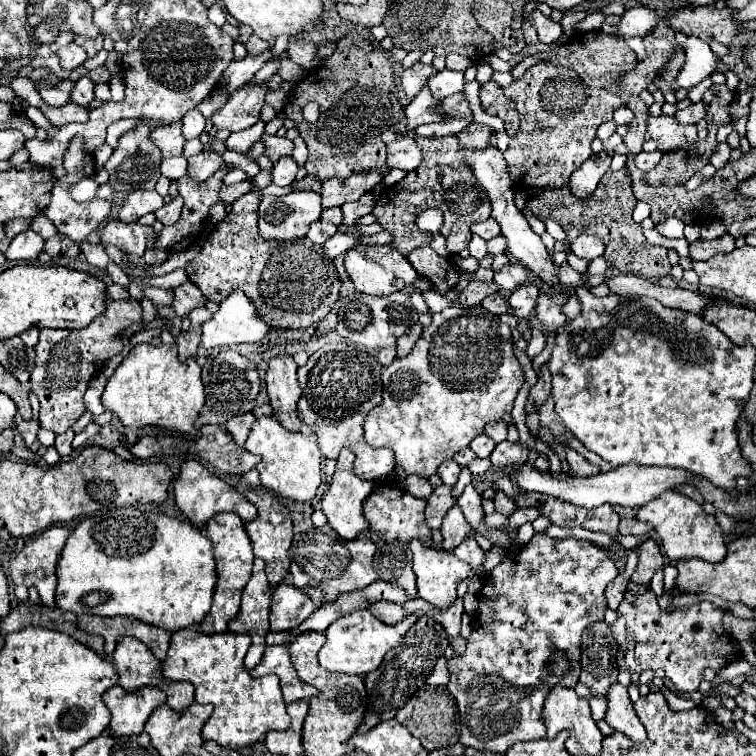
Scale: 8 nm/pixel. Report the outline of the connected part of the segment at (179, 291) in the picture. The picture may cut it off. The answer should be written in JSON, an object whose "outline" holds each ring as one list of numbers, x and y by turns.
{"outline":[[184,282,182,286,178,286,178,288,174,290,174,298,176,298,176,300,174,300,172,308,174,308,174,312,176,312,178,318,182,318,182,316,186,316,190,310,206,304,206,298,202,296,200,288,198,288,196,284,192,284,192,282]]}

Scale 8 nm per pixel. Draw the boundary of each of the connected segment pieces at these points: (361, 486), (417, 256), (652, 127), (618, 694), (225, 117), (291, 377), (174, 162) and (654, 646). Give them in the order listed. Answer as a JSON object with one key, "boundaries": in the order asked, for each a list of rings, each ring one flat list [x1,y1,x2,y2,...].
{"boundaries":[[[342,450,340,456,338,456,338,462,336,462,336,472,332,476,332,484,328,488,328,492,324,494,322,498,322,510,328,518,328,524,344,538,344,540,352,540,356,538,360,532,368,530,368,522,364,518,364,512,362,512,362,502,366,500,366,496,374,490,374,484,372,482,366,482,366,480,360,480,354,470,352,470,352,464,354,464,354,452,350,450]],[[430,246,412,250,406,258,414,266,414,270,420,276,428,278,434,290,438,290,440,294,444,294,446,290,458,284,458,270,454,268,454,264,448,258,442,258,440,254,436,254]],[[660,116,660,118,648,118,648,134,654,142,658,142,658,150,674,152,674,150,692,150,698,144,698,132,694,124,682,126,676,122,676,118]],[[616,682,612,690,608,692,608,712,606,712,606,722,620,734,628,736,632,742,644,742,646,740,646,730,642,722,636,716,634,704,628,698,628,692,622,684]],[[264,84,260,86,244,86,236,90,228,98,228,102,212,114,212,126,216,130,230,130,240,132,250,128,258,122,258,114,264,106,264,96,268,94,268,88]],[[276,356,270,360,266,370,266,388,276,420,290,432,300,432,302,422,296,416,296,404,302,388,296,378,296,362,292,356]],[[178,156,178,158,166,158,162,160,162,174,170,180,178,180,182,176,186,176,186,158]],[[652,590,640,596,626,592,616,612,618,620,610,626,610,630,618,644,620,670,628,670,632,674,664,670,666,678,670,678,678,690,696,692,706,668,720,672,738,656,734,638,722,622,726,610,714,608,712,602,698,602,688,608,668,612,658,606,656,594]]]}

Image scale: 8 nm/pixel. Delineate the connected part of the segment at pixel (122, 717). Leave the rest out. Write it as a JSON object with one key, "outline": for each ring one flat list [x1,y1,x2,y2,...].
{"outline":[[112,686,102,694,106,708,112,714,110,734,128,736,140,734,154,708,166,702,166,694,158,688,142,688,138,692,126,692,122,686]]}

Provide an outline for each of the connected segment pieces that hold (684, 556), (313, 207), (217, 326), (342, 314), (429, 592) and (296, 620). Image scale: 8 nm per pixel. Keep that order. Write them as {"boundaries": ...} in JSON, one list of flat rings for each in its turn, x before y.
{"boundaries":[[[668,490,660,494,660,498,654,498,646,506,642,506,636,514,642,522,648,522,654,526,654,530,662,538,662,546,666,550,666,556,676,562,676,560,688,560,688,558,700,558,704,562,716,564,726,558,726,542,722,536,720,526,716,524,716,518,706,514,700,504,690,500,688,496]],[[290,192,284,196,264,196,260,200,260,210,258,210,260,236,266,240,304,238,308,234,310,224,320,220,320,214,322,214,320,194,316,194,316,192]],[[238,292,238,296,228,296,222,300,212,318,202,324,202,346,214,348,260,342,270,330,272,326,260,320,254,304]],[[352,282,344,284,344,298,338,300,338,304,334,306,334,312,338,314,338,328,336,328,338,334,344,338,350,338,354,344,364,346,366,350,394,346,396,340,418,322,418,312,410,302,410,294,394,292,384,298,366,296,356,292]],[[420,540,410,542,414,554,414,574,418,578,418,594,436,608,448,608,456,600,456,588,474,570,468,562,458,560,442,548,426,548]],[[284,580,282,586,274,588,274,594,272,594,270,630,288,632,296,628,300,622,304,622,314,610,316,610,316,604,312,602,312,598,304,594,300,588,292,586,290,580]]]}

